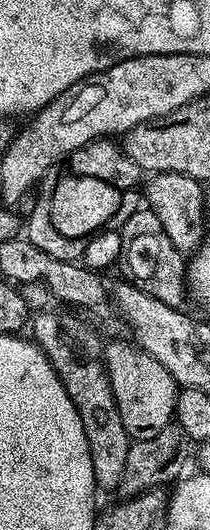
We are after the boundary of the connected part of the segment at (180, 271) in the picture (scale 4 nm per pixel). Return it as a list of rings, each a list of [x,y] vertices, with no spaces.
[[[140,206],[127,221],[122,221],[121,235],[123,237],[122,267],[127,267],[131,275],[130,283],[145,294],[152,295],[165,305],[180,308],[184,307],[185,285],[187,283],[187,264],[184,253],[169,242],[169,234],[165,234],[165,226],[161,226],[161,218],[153,214],[150,208]]]

